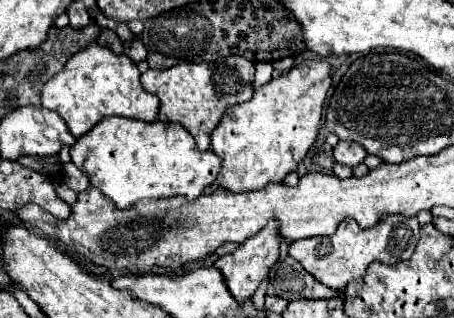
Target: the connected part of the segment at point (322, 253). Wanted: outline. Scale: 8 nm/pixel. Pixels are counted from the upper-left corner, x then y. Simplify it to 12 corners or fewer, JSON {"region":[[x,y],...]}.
{"region":[[417,217],[355,219],[333,237],[289,243],[317,281],[345,289],[373,261],[399,263],[419,241]]}

